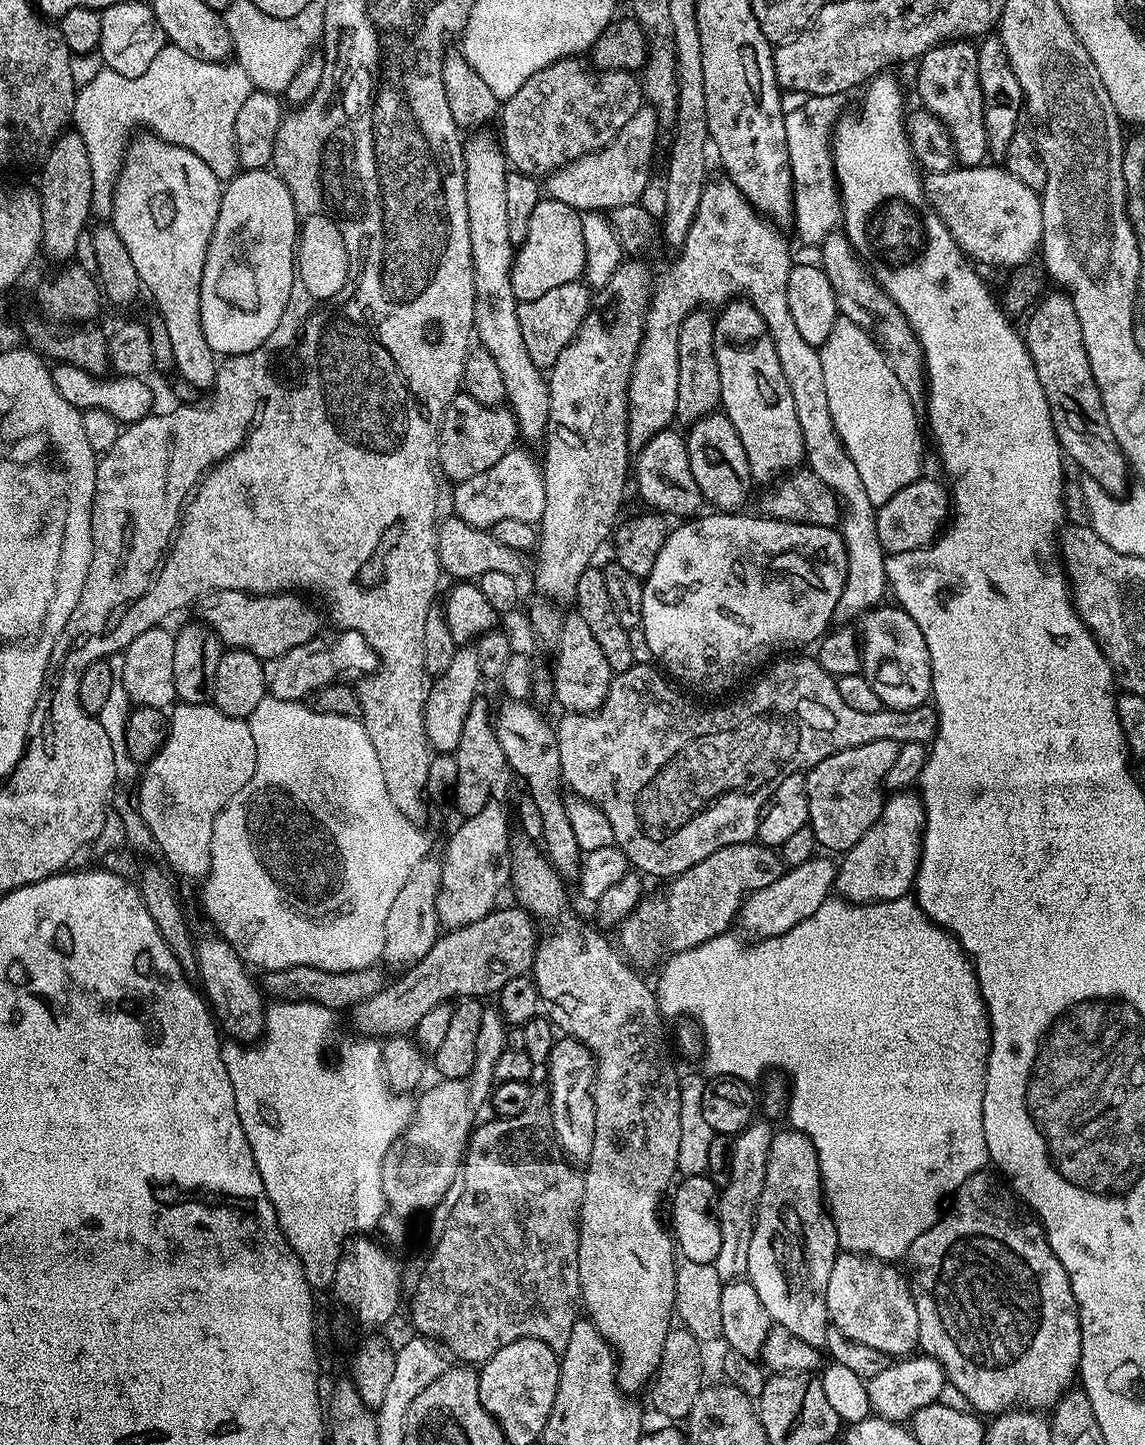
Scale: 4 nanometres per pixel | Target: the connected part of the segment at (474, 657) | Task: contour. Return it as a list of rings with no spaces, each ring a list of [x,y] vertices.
[[[457,647],[454,658],[450,658],[450,666],[441,676],[431,681],[424,697],[424,734],[428,739],[428,747],[433,753],[455,753],[458,746],[458,738],[462,738],[462,725],[466,722],[466,714],[470,712],[470,706],[478,699],[476,692],[480,688],[482,673],[480,659],[475,647]]]

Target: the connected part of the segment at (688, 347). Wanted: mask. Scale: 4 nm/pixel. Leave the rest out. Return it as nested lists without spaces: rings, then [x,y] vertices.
[[[708,310],[691,312],[678,330],[678,406],[676,420],[691,426],[721,407],[722,378],[718,378],[718,358],[714,358],[714,316]]]

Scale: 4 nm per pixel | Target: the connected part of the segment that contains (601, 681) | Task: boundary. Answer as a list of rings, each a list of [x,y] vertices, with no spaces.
[[[536,598],[528,608],[528,620],[537,638],[552,647],[552,656],[556,659],[550,673],[555,703],[560,703],[565,713],[595,712],[602,706],[608,687],[612,685],[612,667],[602,654],[602,646],[594,642],[594,634],[590,634],[585,620],[574,610],[568,610],[564,616],[560,608],[563,607],[547,598]]]

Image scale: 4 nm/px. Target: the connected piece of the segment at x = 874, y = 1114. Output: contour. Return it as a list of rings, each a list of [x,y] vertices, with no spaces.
[[[911,895],[880,900],[876,904],[851,904],[843,898],[829,898],[818,906],[818,910],[814,910],[814,914],[810,914],[810,918],[798,922],[798,926],[786,930],[786,934],[781,936],[766,936],[749,942],[732,935],[715,936],[710,938],[710,942],[702,942],[702,946],[675,952],[663,961],[660,977],[654,980],[661,1016],[671,1018],[685,1012],[686,1017],[695,1021],[703,1036],[703,1071],[709,1077],[733,1076],[756,1082],[775,1070],[790,1078],[786,1120],[792,1123],[789,1125],[795,1131],[803,1132],[806,1138],[810,1138],[818,1154],[822,1191],[827,1211],[836,1227],[840,1248],[846,1252],[858,1252],[861,1256],[871,1256],[873,1260],[903,1261],[914,1238],[936,1224],[946,1201],[962,1186],[962,1182],[976,1172],[985,1171],[989,1163],[986,1134],[982,1134],[982,1094],[986,1086],[992,1032],[988,1028],[988,1009],[984,1007],[971,960],[962,950],[959,940],[935,924]]]

